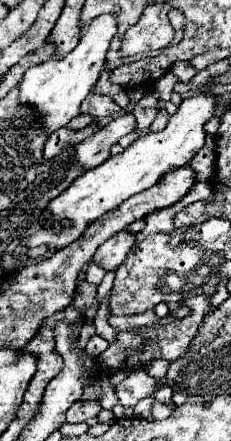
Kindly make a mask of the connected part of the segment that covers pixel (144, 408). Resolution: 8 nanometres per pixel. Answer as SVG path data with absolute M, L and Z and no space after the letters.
M153 395L139 400L139 402L137 402L137 406L133 408L133 410L135 410L135 416L139 416L139 418L149 418L151 416L154 401L155 398Z

